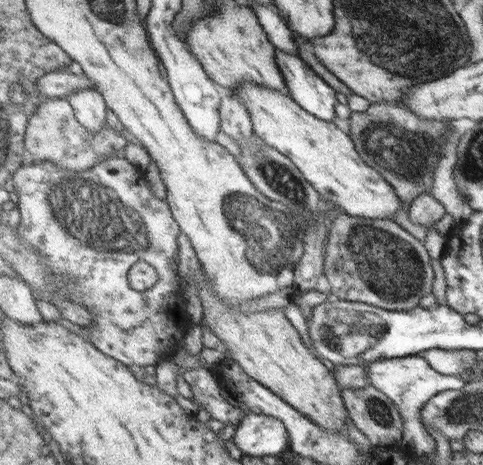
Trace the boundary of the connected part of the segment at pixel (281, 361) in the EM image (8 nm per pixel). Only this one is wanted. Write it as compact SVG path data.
M202 267L192 280L185 283L187 287L199 289L205 309L203 323L221 340L223 349L232 354L248 375L271 388L325 430L346 434L344 419L350 418L350 415L345 407L342 389L369 386L363 365L335 365L333 371L328 369L302 343L298 329L286 317L285 308L267 308L257 313L236 311L235 303L219 296Z

